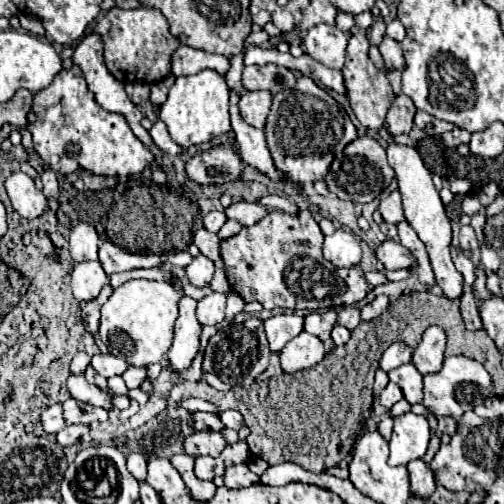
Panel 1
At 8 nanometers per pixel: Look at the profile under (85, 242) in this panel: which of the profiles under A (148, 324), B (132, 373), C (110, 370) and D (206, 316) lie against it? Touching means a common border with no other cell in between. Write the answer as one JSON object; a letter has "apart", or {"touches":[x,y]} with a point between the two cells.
{"A":"apart","B":"apart","C":"apart","D":"apart"}

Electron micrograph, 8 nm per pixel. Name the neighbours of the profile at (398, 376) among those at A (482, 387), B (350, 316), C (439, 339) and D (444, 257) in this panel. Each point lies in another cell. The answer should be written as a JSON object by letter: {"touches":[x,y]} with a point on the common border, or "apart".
{"A":{"touches":[422,389]},"B":"apart","C":{"touches":[416,368]},"D":"apart"}

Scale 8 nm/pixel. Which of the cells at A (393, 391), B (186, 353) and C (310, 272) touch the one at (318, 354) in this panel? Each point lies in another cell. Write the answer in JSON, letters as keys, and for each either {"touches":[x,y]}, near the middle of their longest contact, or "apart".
{"A":"apart","B":"apart","C":"apart"}

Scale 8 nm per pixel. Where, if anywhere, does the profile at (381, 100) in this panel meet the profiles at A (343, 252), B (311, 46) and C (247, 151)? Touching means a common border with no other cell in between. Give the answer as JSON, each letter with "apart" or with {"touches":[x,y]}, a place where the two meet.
{"A":"apart","B":{"touches":[345,52]},"C":"apart"}

